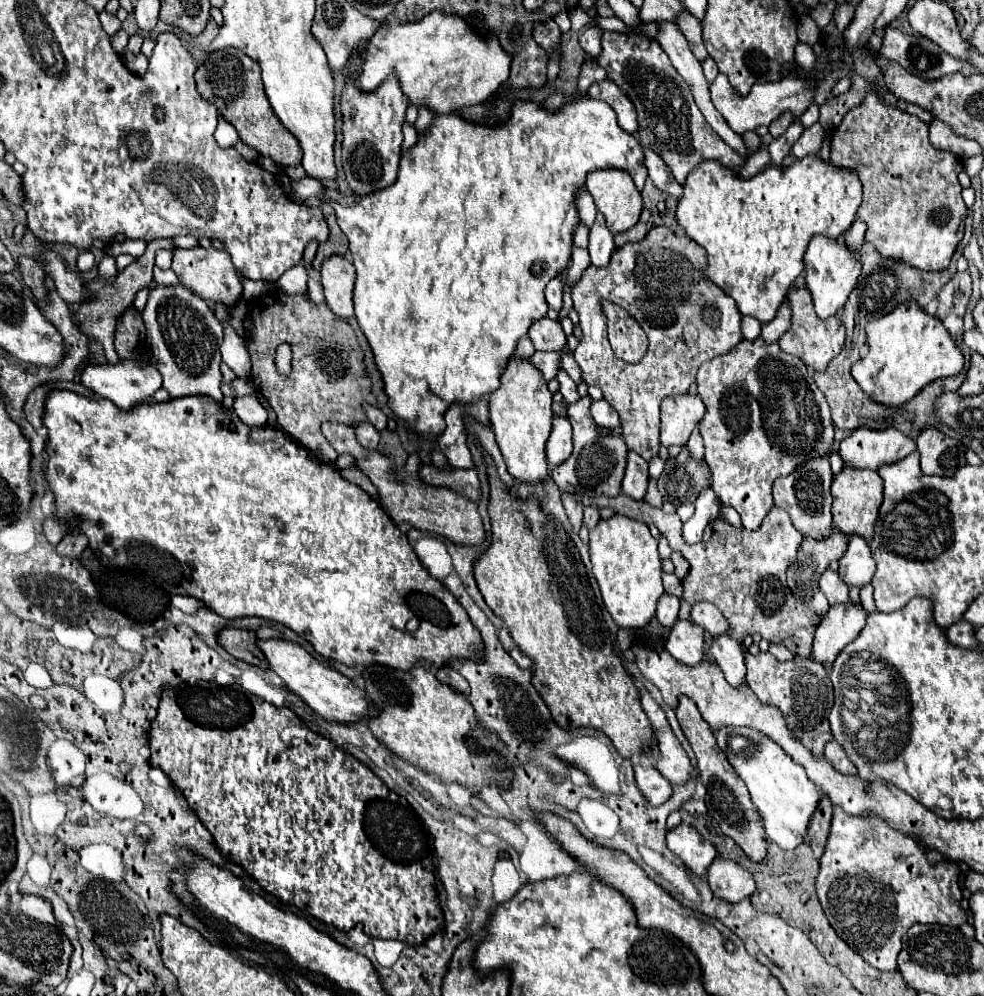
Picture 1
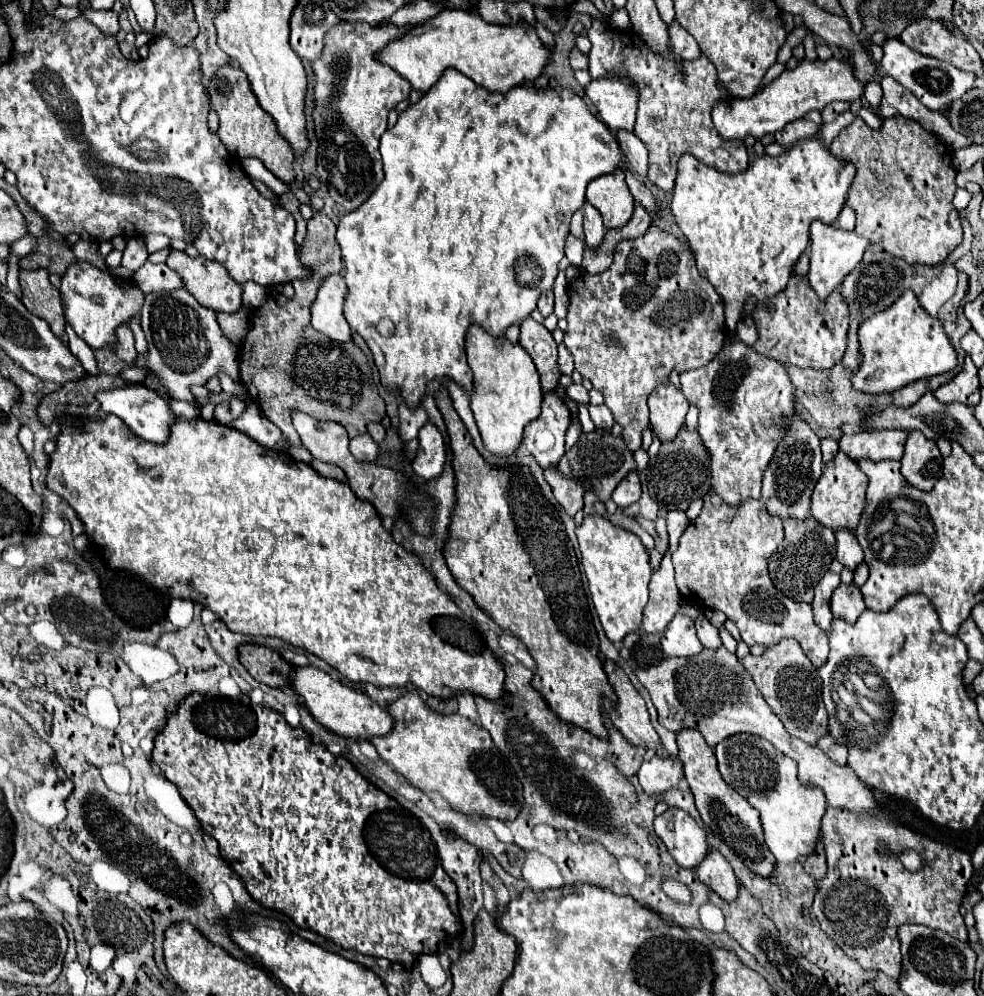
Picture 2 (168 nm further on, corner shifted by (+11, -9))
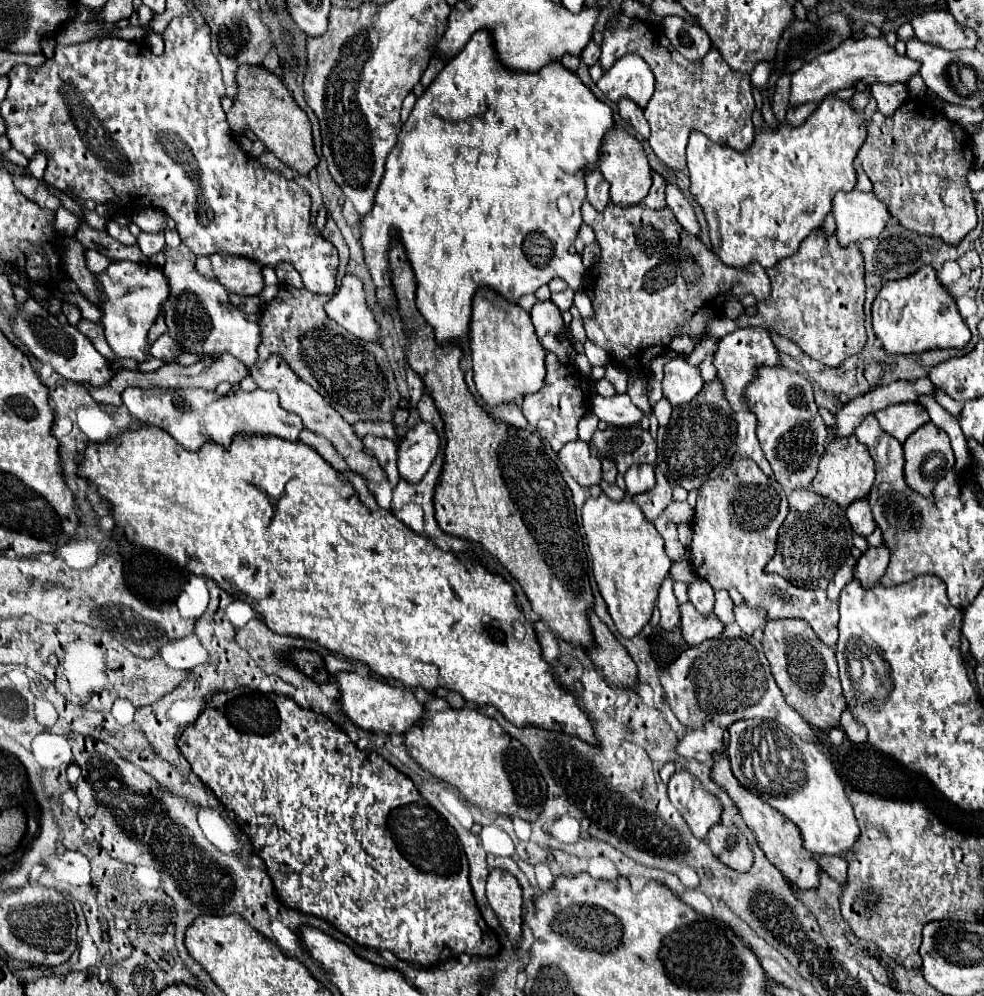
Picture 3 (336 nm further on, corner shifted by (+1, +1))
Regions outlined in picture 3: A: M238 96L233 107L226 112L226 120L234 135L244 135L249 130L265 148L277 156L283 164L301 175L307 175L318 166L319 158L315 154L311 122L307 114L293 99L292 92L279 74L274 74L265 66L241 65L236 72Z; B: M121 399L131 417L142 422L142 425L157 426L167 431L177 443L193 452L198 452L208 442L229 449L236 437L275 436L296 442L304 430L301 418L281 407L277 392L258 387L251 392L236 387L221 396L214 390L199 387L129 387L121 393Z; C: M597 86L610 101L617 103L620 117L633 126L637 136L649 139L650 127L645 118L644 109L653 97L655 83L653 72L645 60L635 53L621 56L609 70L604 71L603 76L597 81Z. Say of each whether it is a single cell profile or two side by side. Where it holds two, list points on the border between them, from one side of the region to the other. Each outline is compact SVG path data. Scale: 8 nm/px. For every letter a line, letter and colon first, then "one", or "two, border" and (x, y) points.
A: one
B: one
C: two, border (616, 102), (626, 97), (632, 99), (643, 109)

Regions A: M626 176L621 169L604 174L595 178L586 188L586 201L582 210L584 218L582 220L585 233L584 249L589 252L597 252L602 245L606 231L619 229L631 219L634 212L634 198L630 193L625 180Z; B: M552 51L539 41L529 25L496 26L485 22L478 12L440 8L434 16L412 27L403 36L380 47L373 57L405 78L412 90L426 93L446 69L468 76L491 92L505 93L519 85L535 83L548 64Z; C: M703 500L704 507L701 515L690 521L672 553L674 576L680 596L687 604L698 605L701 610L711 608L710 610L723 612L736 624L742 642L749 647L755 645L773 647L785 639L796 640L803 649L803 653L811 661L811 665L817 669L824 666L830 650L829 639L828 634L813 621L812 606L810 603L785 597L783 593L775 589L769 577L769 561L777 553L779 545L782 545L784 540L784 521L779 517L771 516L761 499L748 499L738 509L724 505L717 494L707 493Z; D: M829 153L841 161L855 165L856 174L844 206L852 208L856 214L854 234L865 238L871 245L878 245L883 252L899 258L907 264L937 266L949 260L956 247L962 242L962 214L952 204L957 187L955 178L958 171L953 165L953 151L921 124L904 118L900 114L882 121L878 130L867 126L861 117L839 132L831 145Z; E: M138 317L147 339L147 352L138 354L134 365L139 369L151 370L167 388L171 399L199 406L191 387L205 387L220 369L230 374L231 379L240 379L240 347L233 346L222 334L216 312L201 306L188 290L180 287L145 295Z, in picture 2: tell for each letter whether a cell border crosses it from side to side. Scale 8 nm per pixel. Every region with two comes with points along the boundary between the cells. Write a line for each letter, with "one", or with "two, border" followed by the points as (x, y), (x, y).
A: two, border (585, 201), (598, 211), (606, 230)
B: one
C: one
D: one
E: one

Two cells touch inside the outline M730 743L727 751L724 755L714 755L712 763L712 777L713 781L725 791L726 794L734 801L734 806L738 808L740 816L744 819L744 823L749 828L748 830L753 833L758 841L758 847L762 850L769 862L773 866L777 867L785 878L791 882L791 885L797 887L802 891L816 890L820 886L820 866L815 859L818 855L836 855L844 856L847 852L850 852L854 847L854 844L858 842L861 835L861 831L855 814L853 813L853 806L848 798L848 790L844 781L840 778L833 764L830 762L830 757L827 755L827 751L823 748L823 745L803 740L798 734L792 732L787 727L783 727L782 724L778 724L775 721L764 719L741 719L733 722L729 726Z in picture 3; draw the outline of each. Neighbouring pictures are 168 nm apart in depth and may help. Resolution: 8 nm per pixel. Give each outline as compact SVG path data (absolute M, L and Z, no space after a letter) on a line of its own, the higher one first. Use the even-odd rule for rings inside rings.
M737 720L729 726L728 731L730 743L725 755L733 776L743 788L781 812L782 816L787 817L799 828L805 849L813 852L814 856L844 856L852 850L859 840L861 831L848 798L847 787L835 771L823 745L803 740L789 728L771 720Z
M725 754L714 755L712 777L713 781L734 801L734 806L738 808L740 816L747 825L746 827L755 836L754 838L758 841L758 847L764 852L767 860L783 873L785 878L791 882L791 885L802 891L819 888L820 866L813 852L805 849L799 828L787 817L782 816L781 812L767 804L767 802L743 788L738 780L735 779L735 776L733 776L730 763Z

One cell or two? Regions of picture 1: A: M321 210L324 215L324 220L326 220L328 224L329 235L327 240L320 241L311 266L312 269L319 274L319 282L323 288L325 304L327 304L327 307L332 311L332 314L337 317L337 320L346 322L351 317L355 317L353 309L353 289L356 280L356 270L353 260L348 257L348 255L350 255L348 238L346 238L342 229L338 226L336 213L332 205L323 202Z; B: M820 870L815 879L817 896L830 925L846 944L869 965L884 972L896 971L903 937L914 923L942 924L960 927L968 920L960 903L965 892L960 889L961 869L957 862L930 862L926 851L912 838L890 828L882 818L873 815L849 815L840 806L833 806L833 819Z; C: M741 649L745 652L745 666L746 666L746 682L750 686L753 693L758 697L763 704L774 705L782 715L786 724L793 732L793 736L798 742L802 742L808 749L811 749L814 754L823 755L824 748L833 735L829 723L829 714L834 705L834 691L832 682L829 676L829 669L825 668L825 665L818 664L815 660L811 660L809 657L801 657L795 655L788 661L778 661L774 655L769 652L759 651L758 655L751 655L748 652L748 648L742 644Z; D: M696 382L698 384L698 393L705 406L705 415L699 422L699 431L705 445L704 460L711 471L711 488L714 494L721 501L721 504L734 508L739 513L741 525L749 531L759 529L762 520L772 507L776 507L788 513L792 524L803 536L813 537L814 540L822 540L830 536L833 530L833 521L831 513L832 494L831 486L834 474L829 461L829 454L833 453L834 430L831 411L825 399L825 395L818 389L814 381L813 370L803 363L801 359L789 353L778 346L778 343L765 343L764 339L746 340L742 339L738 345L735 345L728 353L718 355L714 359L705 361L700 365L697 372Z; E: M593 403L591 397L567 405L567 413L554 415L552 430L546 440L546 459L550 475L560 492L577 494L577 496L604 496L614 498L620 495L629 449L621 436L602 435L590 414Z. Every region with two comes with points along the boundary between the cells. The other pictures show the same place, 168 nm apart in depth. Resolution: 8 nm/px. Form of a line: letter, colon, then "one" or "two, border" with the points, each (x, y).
A: two, border (347, 256), (337, 253), (330, 255), (321, 264), (318, 272)
B: one
C: one
D: two, border (828, 456), (813, 456), (793, 471), (779, 476), (773, 482), (771, 488), (773, 506)
E: two, border (566, 415), (572, 430), (571, 453), (550, 471)

